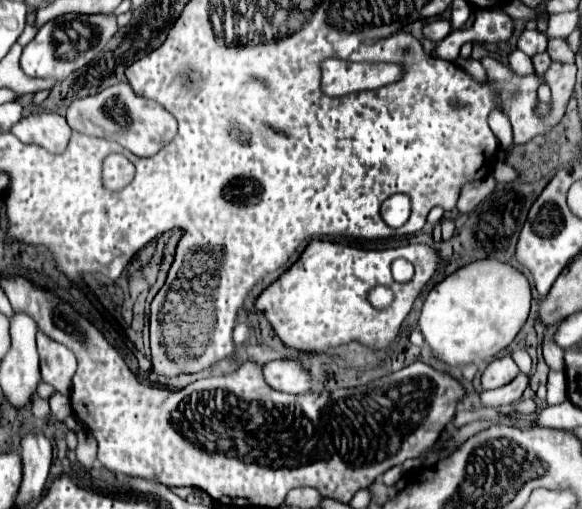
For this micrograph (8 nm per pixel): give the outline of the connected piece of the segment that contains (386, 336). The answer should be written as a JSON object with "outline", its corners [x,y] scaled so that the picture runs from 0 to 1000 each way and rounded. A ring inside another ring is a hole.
{"outline":[[[534,473],[531,485],[514,505],[514,513],[445,580],[438,603],[455,615],[473,654],[497,682],[527,682],[527,690],[555,690],[562,682],[579,682],[600,670],[617,670],[631,682],[655,686],[655,682],[665,682],[682,662],[692,627],[703,619],[710,591],[716,587],[730,556],[741,548],[747,521],[751,521],[751,501],[734,481],[696,481],[696,485],[658,489],[658,493],[631,493],[631,489],[613,489],[613,485],[569,477],[569,473]],[[682,505],[692,505],[713,521],[713,540],[703,556],[682,556],[672,544],[672,517]],[[644,560],[665,560],[675,568],[679,591],[672,603],[651,611],[634,599],[631,576]]]}

